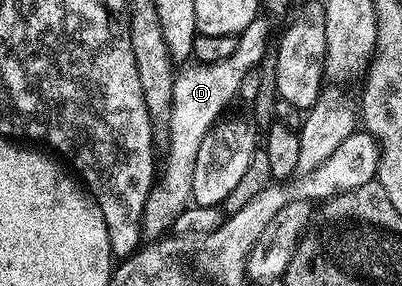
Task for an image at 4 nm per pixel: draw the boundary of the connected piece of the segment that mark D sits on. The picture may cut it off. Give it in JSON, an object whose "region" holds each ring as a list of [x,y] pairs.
{"region":[[[259,17],[238,36],[236,49],[224,61],[215,63],[198,63],[187,71],[177,72],[172,89],[172,113],[168,130],[170,130],[170,149],[166,155],[166,169],[161,170],[160,185],[150,189],[150,196],[144,205],[142,230],[147,240],[153,241],[165,236],[173,228],[176,217],[191,202],[192,169],[196,165],[196,152],[200,150],[200,141],[219,122],[222,110],[238,99],[240,81],[244,73],[255,70],[258,62],[266,55],[266,46],[270,43],[270,23],[266,17]]]}

